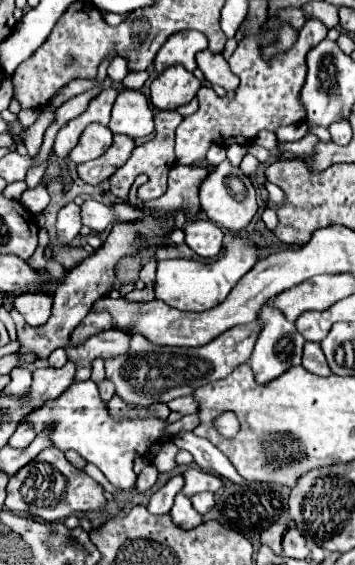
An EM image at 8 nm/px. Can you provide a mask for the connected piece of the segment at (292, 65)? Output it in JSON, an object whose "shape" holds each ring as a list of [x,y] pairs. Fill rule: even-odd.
{"shape":[[[309,18],[305,26],[297,34],[297,42],[279,54],[277,58],[261,58],[261,42],[269,42],[269,34],[261,34],[261,38],[245,36],[233,56],[229,58],[231,70],[241,78],[239,88],[235,90],[233,98],[219,98],[213,90],[199,90],[199,110],[187,116],[177,128],[177,144],[175,154],[179,164],[195,164],[205,160],[205,154],[211,144],[247,144],[251,142],[257,132],[271,130],[275,132],[279,126],[297,124],[305,120],[305,108],[301,106],[299,92],[305,84],[307,52],[317,46],[327,36],[327,26],[319,20]],[[219,136],[223,142],[219,142]]]}

